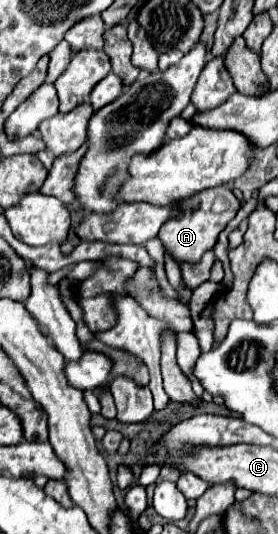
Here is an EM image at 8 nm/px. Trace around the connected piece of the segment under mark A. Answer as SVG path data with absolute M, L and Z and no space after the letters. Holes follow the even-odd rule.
M208 188L208 192L198 192L198 196L190 196L178 202L180 210L184 210L180 216L174 216L166 220L158 232L158 238L164 244L164 250L168 250L178 262L198 262L206 250L212 250L218 234L226 228L226 224L236 216L240 208L240 200L232 194L230 188ZM214 200L216 200L216 212L214 212Z

